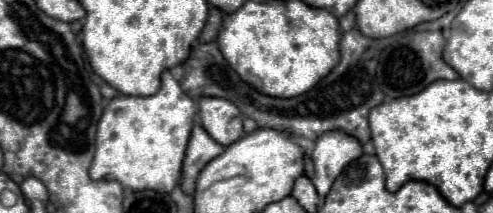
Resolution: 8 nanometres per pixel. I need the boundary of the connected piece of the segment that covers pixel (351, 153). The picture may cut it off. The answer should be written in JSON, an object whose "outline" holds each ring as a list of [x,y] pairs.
{"outline":[[[342,130],[324,132],[316,140],[316,148],[312,152],[314,162],[314,186],[320,196],[326,196],[336,176],[356,158],[364,154],[362,142]]]}

